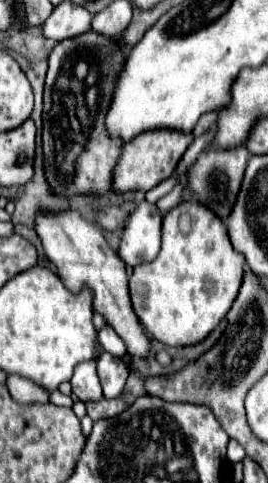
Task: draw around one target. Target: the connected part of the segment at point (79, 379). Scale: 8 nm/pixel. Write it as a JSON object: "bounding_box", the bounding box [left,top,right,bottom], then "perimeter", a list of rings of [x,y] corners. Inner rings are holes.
{"bounding_box":[71,359,103,403],"perimeter":[[[93,359],[79,363],[75,367],[75,373],[71,377],[71,385],[73,385],[73,395],[77,395],[83,403],[103,399],[103,391],[101,391],[101,383],[97,377],[97,369],[95,369]]]}

